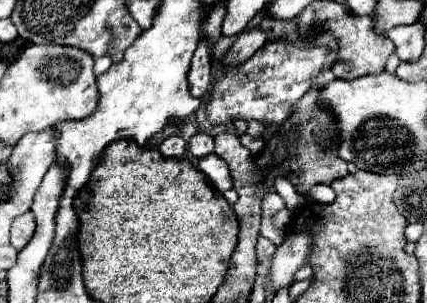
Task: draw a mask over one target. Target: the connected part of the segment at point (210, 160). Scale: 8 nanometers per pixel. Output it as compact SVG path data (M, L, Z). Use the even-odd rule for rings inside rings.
M209 154L199 160L199 170L215 184L217 190L225 192L233 188L233 178L229 174L229 166L217 154Z

